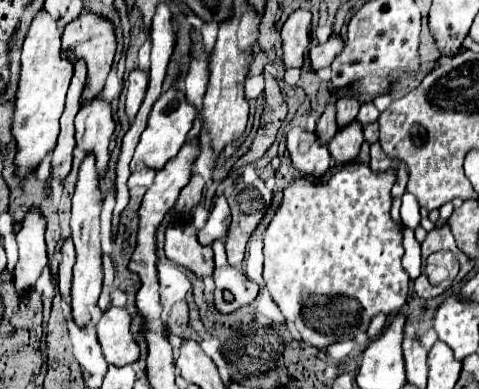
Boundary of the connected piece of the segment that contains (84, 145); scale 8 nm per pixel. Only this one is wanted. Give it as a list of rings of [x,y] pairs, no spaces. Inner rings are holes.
[[[100,97],[88,101],[88,105],[84,105],[78,111],[74,125],[76,125],[76,147],[86,151],[86,155],[94,153],[96,169],[98,175],[102,177],[106,173],[106,165],[110,159],[108,143],[116,127],[110,105],[104,103]]]

